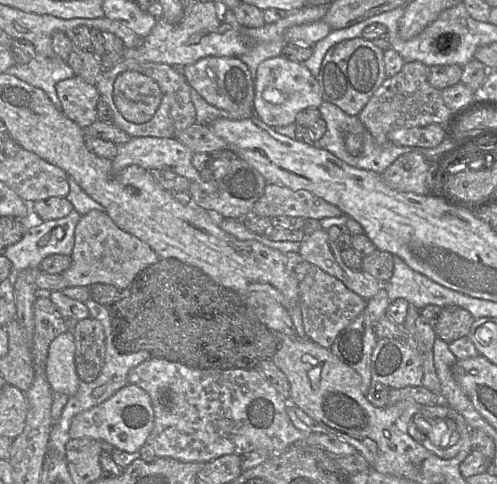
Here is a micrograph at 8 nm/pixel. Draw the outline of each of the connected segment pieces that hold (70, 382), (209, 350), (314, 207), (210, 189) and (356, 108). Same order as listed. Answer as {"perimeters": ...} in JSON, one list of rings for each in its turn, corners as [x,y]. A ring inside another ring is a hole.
{"perimeters":[[[[66,331],[49,345],[45,366],[48,382],[54,392],[74,395],[80,384],[75,366],[75,339],[72,331]]],[[[160,258],[156,263],[141,270],[136,275],[130,287],[123,291],[122,295],[108,306],[110,310],[112,341],[115,349],[120,354],[131,354],[145,350],[151,354],[151,357],[163,358],[197,369],[258,369],[262,361],[271,359],[281,348],[281,341],[275,332],[258,319],[242,295],[218,284],[200,269],[177,259]]],[[[267,184],[263,195],[249,215],[261,217],[290,216],[304,219],[341,217],[342,211],[307,190],[292,190],[285,186]]],[[[136,137],[123,145],[118,145],[117,154],[112,160],[112,171],[115,175],[120,174],[130,165],[137,165],[147,171],[154,169],[167,170],[185,177],[189,182],[194,181],[201,190],[212,194],[218,191],[216,185],[210,185],[203,181],[199,172],[192,164],[193,152],[188,149],[178,138]]],[[[358,37],[342,41],[328,50],[317,80],[323,101],[338,106],[350,116],[358,116],[386,78],[384,51],[372,41]]]]}

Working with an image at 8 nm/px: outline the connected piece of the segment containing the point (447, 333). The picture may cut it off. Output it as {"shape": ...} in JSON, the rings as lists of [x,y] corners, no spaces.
{"shape":[[[446,306],[442,308],[438,323],[433,328],[436,336],[447,344],[467,336],[475,318],[460,306]]]}

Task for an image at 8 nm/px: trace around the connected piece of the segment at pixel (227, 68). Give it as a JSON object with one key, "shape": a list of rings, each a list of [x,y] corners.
{"shape":[[[208,56],[182,68],[194,90],[210,105],[226,111],[252,111],[254,83],[247,65],[239,57]]]}

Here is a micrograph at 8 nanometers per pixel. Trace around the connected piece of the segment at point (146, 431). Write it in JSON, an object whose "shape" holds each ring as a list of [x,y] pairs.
{"shape":[[[127,384],[104,402],[76,414],[70,424],[70,438],[106,441],[114,448],[134,453],[143,448],[154,425],[154,410],[148,393],[135,384]]]}

